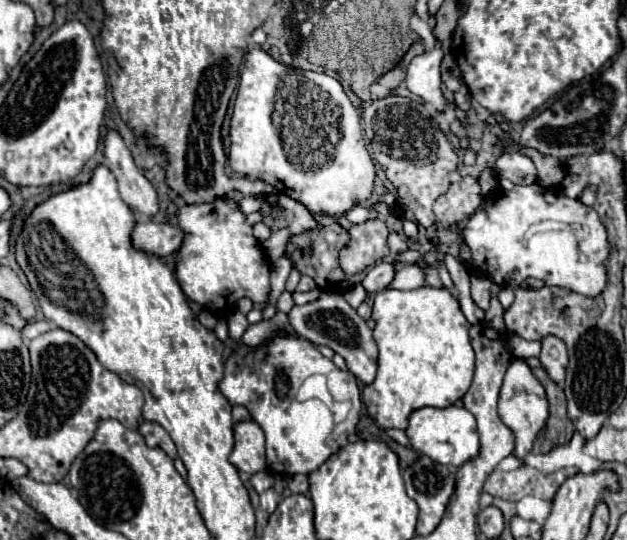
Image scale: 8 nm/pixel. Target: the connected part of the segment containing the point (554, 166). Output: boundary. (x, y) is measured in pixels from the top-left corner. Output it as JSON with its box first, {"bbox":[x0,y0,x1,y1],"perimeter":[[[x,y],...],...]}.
{"bbox":[515,142,565,188],"perimeter":[[[515,142],[515,146],[535,162],[535,166],[539,170],[539,184],[541,186],[545,186],[545,188],[557,188],[561,184],[565,172],[563,172],[561,162],[557,158],[553,158],[553,156],[541,156],[539,152],[533,152],[533,148],[521,148],[517,142]]]}

